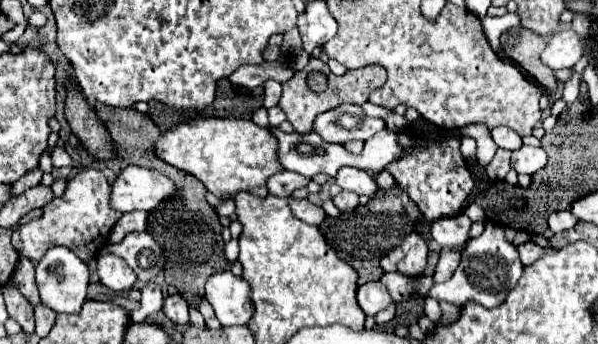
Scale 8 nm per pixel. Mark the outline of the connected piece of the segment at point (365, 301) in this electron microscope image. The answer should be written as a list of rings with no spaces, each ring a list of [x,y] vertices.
[[[372,281],[358,287],[358,303],[366,315],[374,317],[378,311],[384,311],[392,303],[392,297],[380,281]]]

